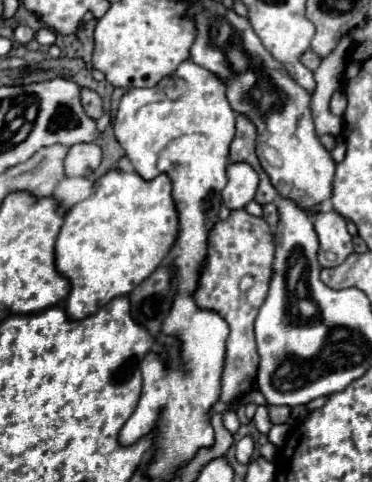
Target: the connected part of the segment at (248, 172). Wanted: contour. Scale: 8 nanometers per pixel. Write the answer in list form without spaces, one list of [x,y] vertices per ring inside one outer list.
[[[230,162],[226,172],[228,184],[222,190],[222,200],[230,210],[244,208],[258,190],[258,172],[248,162]]]

